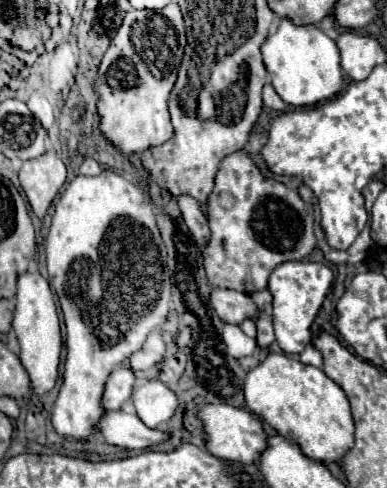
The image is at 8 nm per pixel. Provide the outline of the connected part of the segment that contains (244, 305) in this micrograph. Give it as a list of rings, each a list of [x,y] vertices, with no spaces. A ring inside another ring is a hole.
[[[215,288],[211,292],[211,306],[215,308],[217,316],[225,322],[225,324],[243,324],[243,320],[251,318],[257,320],[259,318],[259,308],[257,304],[251,300],[251,296],[243,294],[243,292],[235,292],[235,290],[221,290]]]

